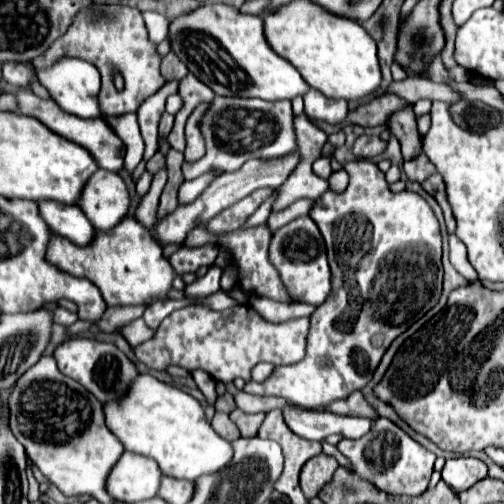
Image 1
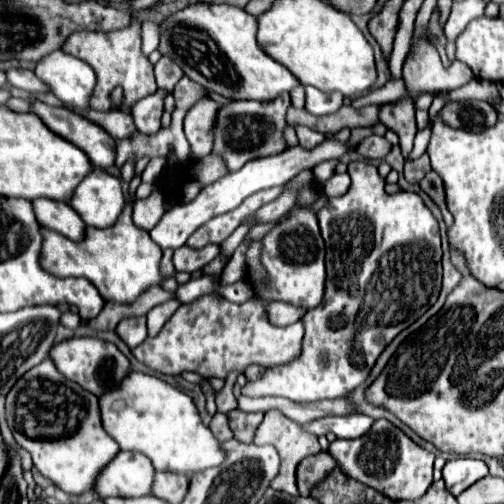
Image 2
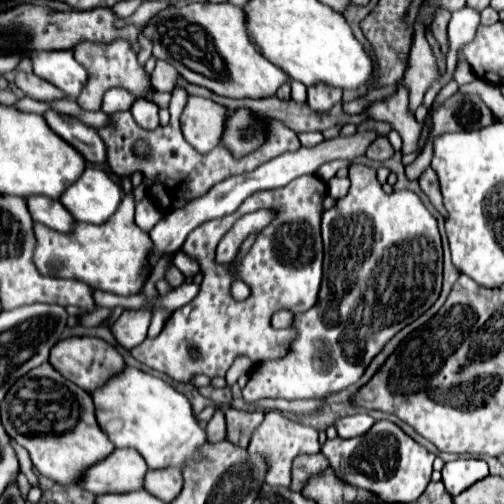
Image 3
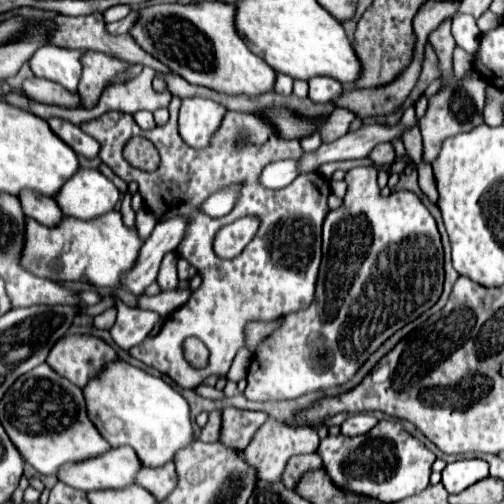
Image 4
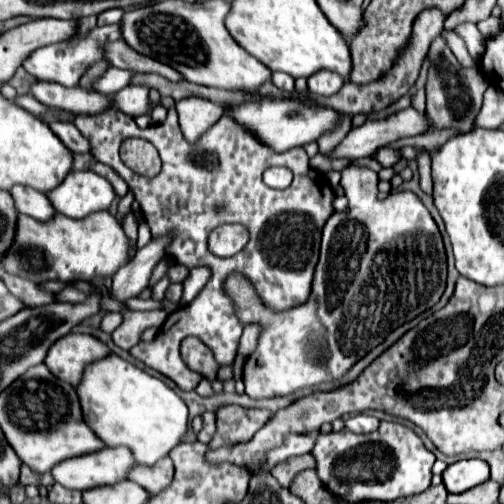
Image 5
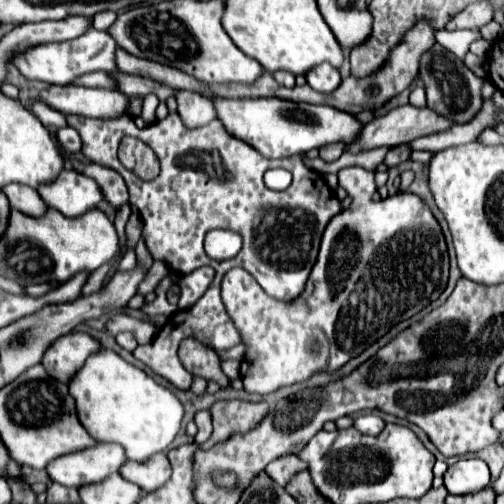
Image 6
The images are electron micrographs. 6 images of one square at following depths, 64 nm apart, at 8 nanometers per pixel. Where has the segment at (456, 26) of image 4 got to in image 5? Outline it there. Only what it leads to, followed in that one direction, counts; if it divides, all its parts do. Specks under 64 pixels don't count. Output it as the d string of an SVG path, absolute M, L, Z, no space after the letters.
M460 24L456 28L456 32L464 38L464 42L468 46L468 52L472 52L472 58L480 58L484 54L484 38L478 32L476 24Z

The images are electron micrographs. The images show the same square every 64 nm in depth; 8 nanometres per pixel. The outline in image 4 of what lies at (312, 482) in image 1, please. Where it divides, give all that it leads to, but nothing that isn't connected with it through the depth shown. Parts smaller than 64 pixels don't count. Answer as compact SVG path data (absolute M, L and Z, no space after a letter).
M314 452L314 454L302 454L302 456L292 456L292 460L288 460L286 468L284 468L284 476L282 476L282 484L286 488L294 488L296 482L300 480L300 476L308 470L318 470L322 468L322 458Z

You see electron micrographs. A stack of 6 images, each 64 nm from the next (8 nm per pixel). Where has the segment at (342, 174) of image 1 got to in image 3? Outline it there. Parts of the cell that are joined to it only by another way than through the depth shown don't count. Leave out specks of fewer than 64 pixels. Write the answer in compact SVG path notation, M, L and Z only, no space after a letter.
M332 178L330 182L328 182L328 194L332 196L332 198L344 198L346 196L346 192L348 192L348 186L350 186L350 180L348 178Z

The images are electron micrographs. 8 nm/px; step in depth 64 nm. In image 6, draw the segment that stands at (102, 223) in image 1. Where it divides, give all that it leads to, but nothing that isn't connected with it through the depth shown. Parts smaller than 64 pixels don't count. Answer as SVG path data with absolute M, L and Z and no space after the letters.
M62 170L52 184L42 184L38 192L50 208L56 208L70 218L80 216L102 202L100 186L92 178L74 170Z

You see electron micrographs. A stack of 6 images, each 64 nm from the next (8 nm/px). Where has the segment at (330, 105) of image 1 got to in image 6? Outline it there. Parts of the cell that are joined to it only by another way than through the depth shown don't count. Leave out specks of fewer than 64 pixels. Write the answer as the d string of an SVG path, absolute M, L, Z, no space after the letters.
M318 64L316 68L312 68L312 72L306 74L306 80L318 92L332 92L342 82L340 72L332 68L332 64Z

